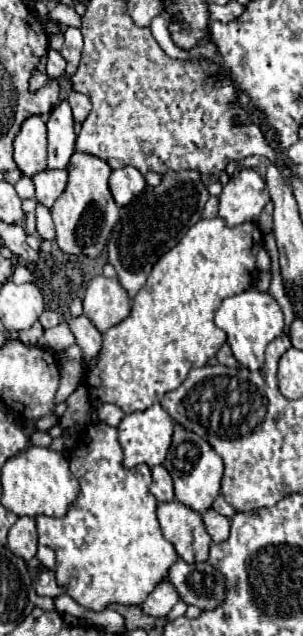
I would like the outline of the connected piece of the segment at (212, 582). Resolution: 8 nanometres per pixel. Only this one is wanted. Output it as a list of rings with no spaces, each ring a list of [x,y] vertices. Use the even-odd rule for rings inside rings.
[[[177,560],[167,580],[175,584],[185,604],[197,606],[199,610],[213,610],[225,602],[227,596],[227,580],[213,568],[209,562],[187,564],[185,560]]]

